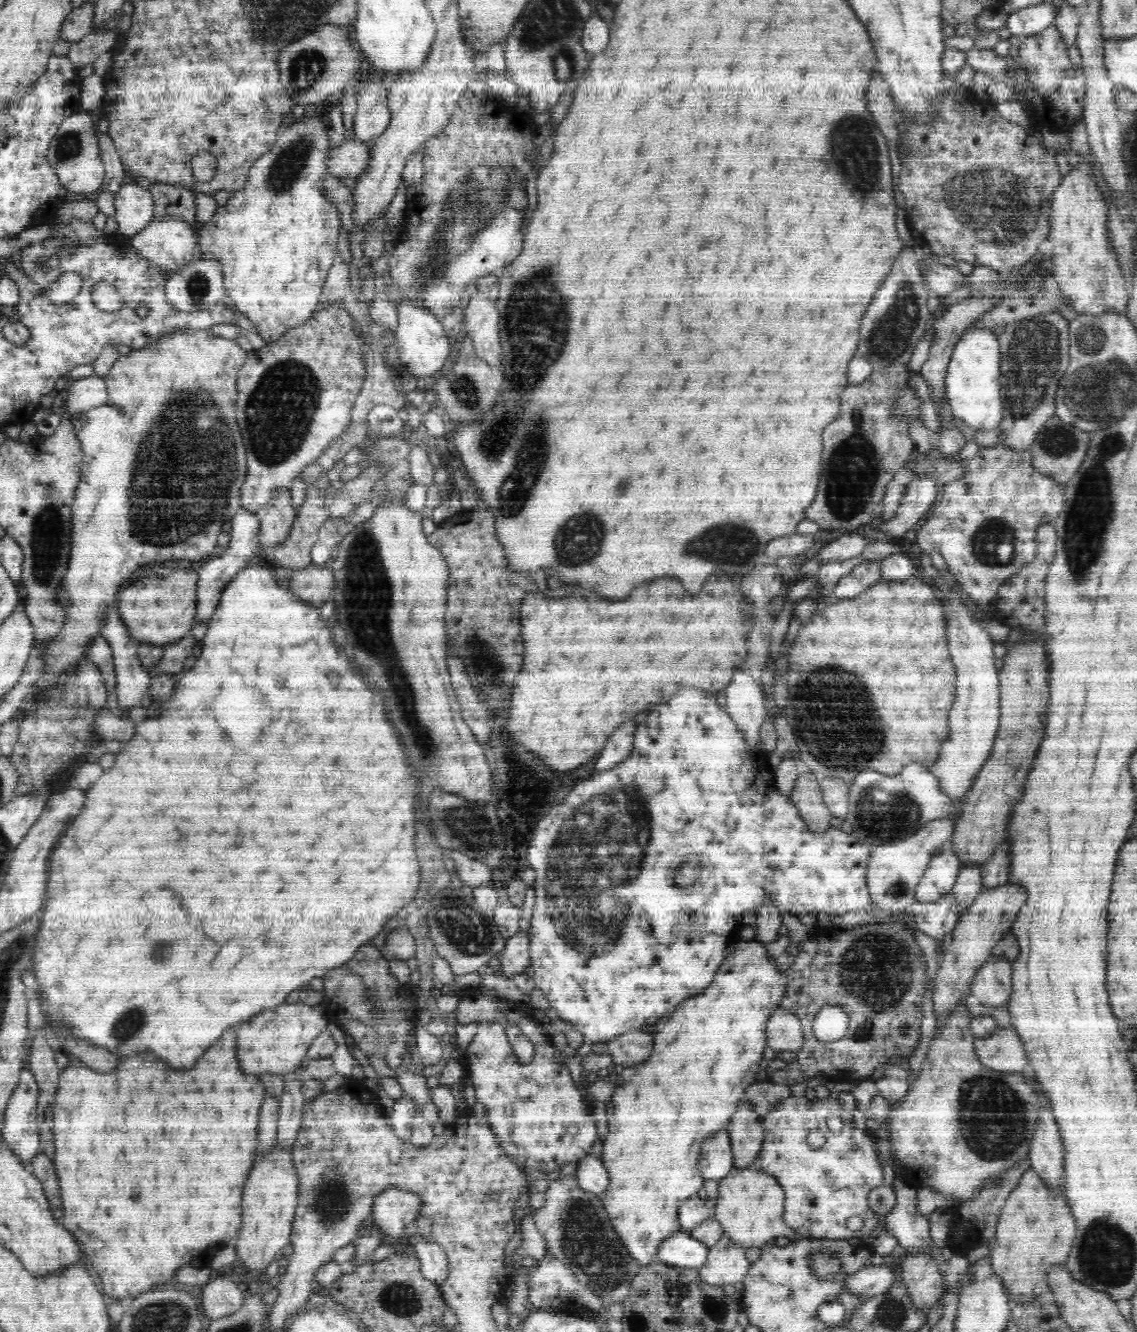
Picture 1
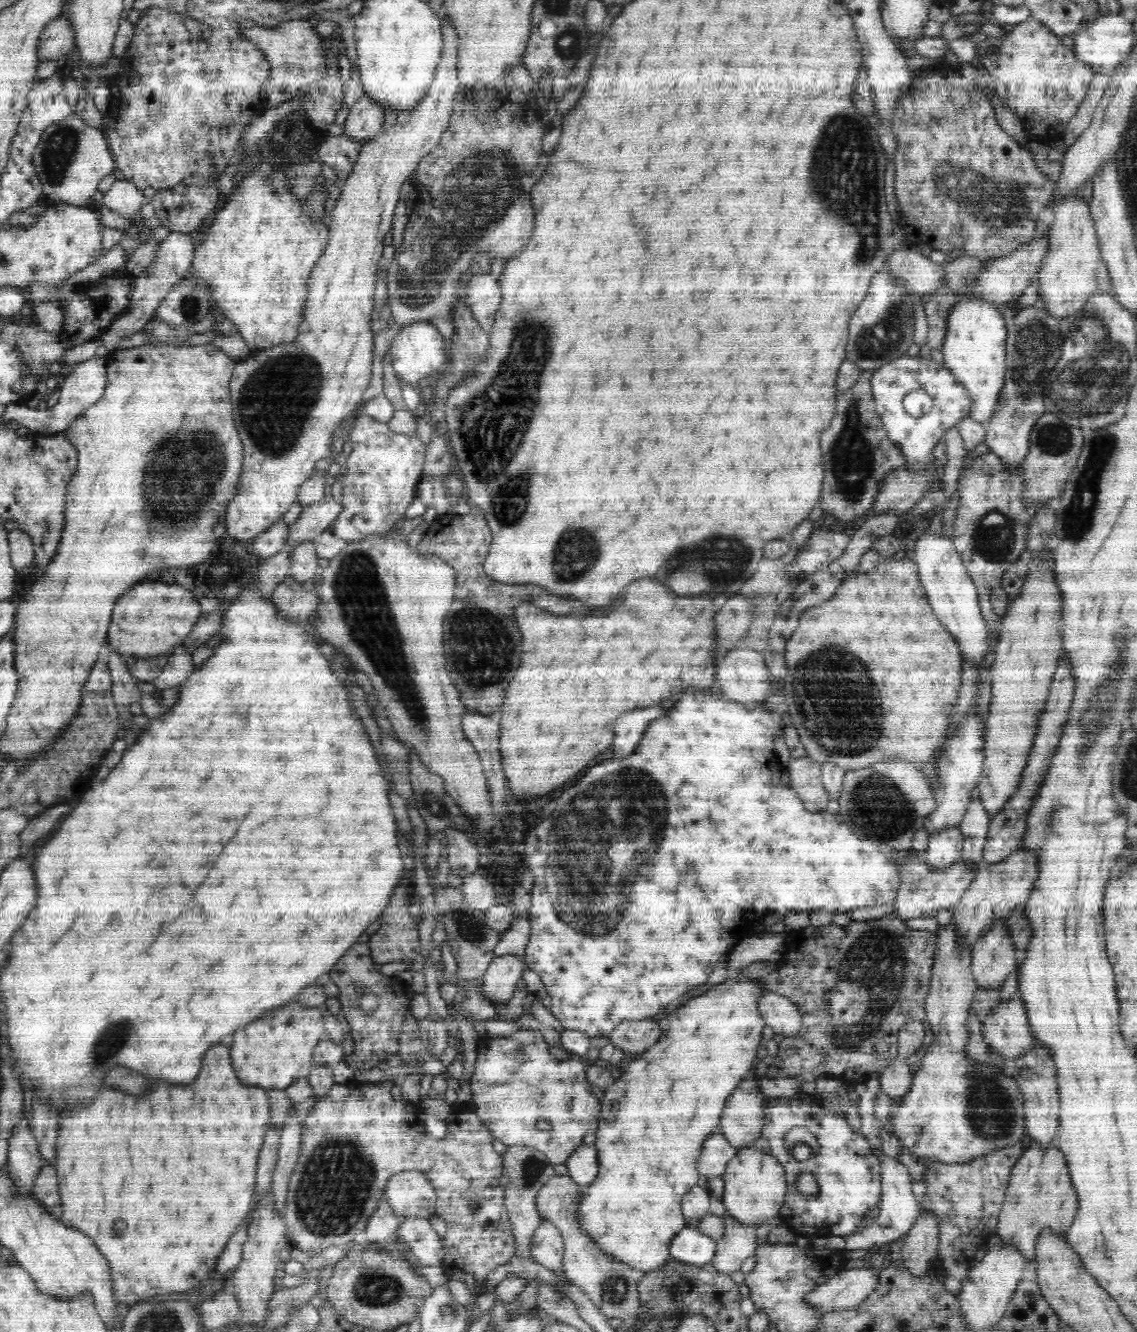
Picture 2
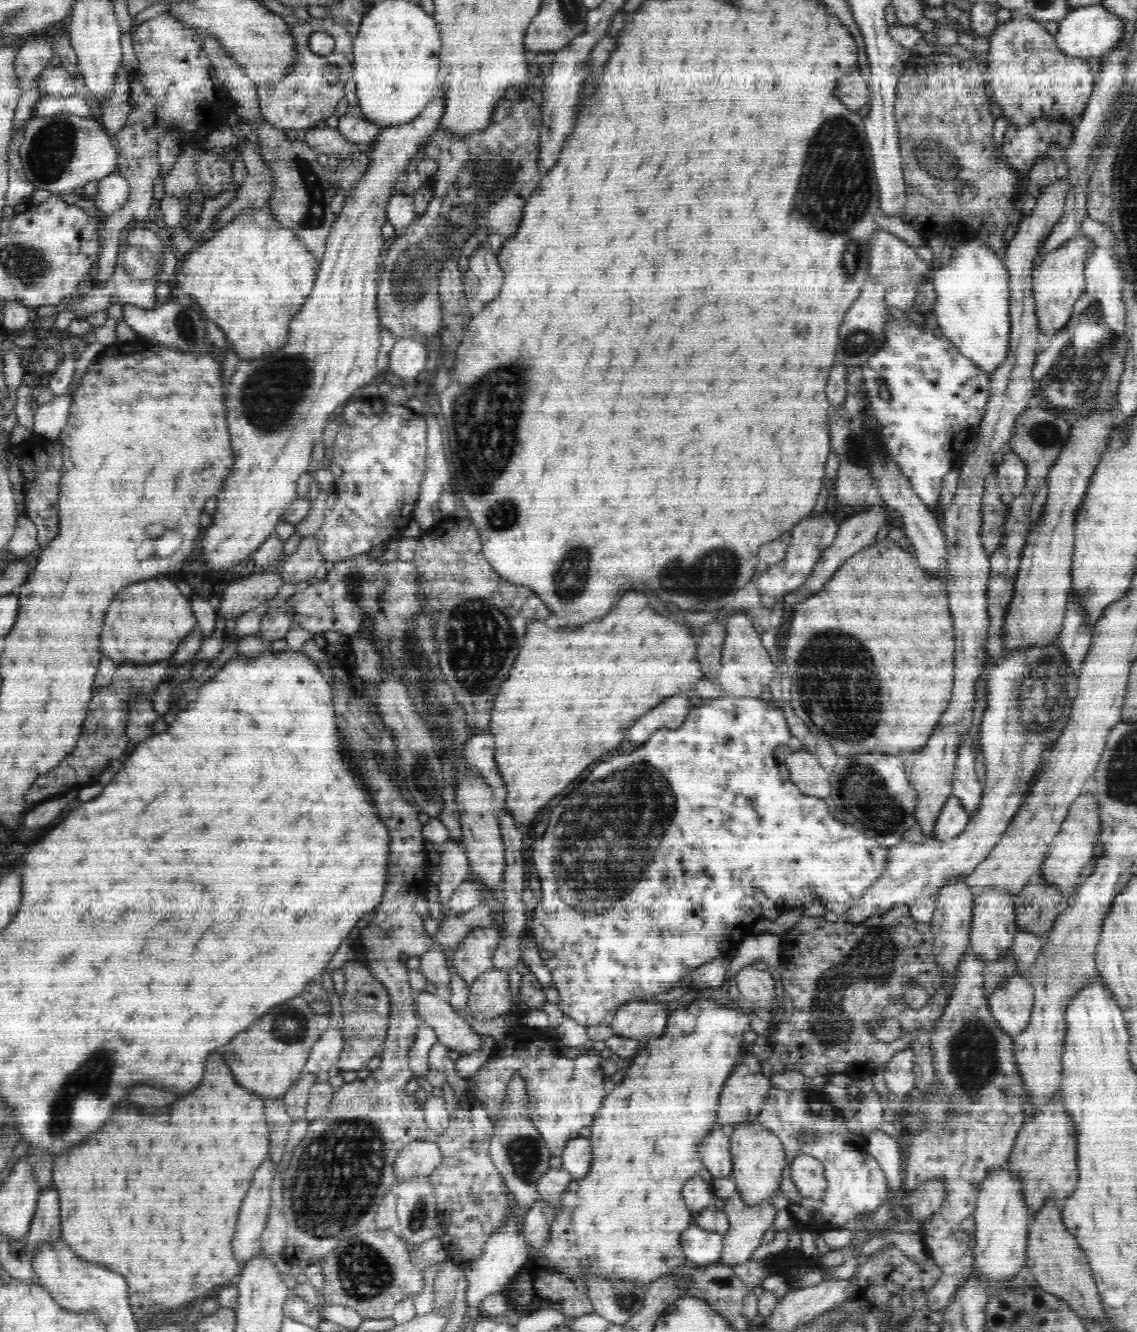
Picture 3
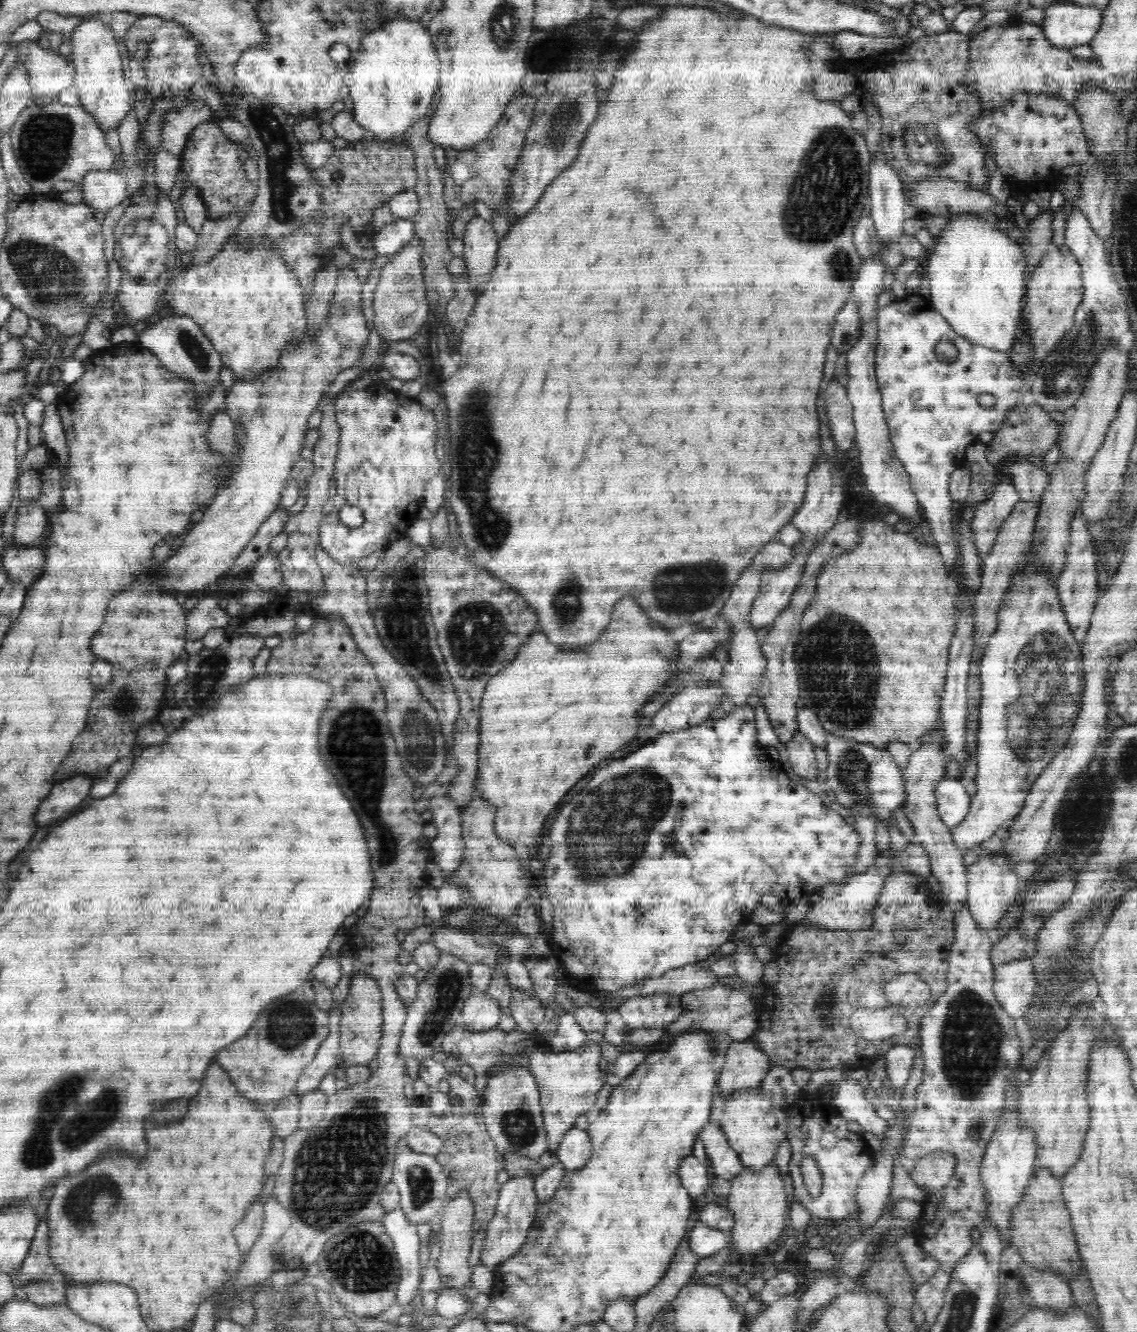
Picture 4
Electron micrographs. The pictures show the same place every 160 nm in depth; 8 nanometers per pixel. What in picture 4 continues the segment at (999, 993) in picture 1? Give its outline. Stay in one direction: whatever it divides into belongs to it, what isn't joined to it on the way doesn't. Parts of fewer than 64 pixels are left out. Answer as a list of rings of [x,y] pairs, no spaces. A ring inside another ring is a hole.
[[[1000,856],[970,864],[966,874],[968,877],[968,896],[965,902],[973,914],[974,923],[978,924],[978,928],[982,928],[982,931],[988,931],[994,935],[994,931],[998,931],[1002,918],[1006,916],[1006,912],[1010,910],[1012,902],[1020,892],[1020,877],[1002,862]]]

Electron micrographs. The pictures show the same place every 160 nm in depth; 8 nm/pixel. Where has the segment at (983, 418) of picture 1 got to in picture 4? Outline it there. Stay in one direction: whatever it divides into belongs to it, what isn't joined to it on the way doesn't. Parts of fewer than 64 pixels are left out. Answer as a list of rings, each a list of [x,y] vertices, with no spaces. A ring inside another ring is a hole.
[[[960,213],[960,216],[950,215],[952,222],[940,234],[938,244],[934,248],[936,254],[930,254],[926,266],[932,290],[931,304],[950,323],[956,334],[992,350],[1009,351],[1019,334],[1026,283],[1030,278],[1024,248],[1020,250],[1020,246],[1012,242],[1006,234],[996,230],[994,222],[990,220],[974,220],[968,213]]]

